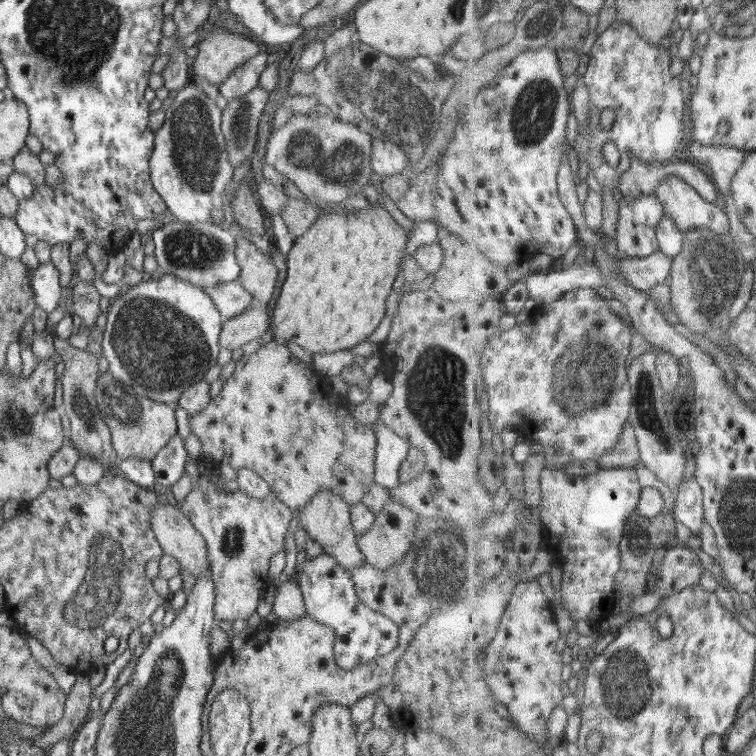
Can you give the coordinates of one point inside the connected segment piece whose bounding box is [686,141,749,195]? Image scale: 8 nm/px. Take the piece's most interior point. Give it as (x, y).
(724, 162)

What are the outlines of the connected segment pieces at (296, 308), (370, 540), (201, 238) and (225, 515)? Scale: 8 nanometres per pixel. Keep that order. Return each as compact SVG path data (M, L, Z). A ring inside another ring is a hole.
M379 202L372 208L352 210L347 216L340 215L340 208L338 207L335 207L334 210L331 207L326 207L324 211L325 215L318 217L312 226L310 226L309 231L306 231L294 240L292 248L287 254L287 275L278 301L276 301L275 307L271 310L272 320L270 320L269 330L269 337L271 339L285 341L286 345L290 342L295 343L312 355L352 350L356 345L368 341L368 338L375 332L385 316L386 300L390 296L392 284L396 280L396 274L398 274L401 268L401 261L404 259L407 240L409 239L407 229L398 225L388 211L384 209L384 205Z
M390 498L384 508L376 513L373 525L363 535L357 537L357 545L364 555L364 562L380 571L386 571L392 564L399 562L411 547L416 525L418 515L404 508L401 502L392 502Z
M174 220L155 230L150 238L154 241L154 258L162 268L162 272L204 289L239 280L240 266L236 263L234 255L234 234L212 221L186 224Z
M200 477L198 483L192 481L192 490L185 498L181 511L190 519L193 527L200 531L206 541L208 549L211 579L214 581L215 605L213 607L214 620L246 620L257 610L260 599L260 590L266 586L266 572L270 564L270 558L284 549L284 537L287 535L292 510L269 490L265 491L263 497L248 497L240 490L234 493L226 493L217 490L216 485L211 485L207 479ZM236 600L252 600L250 610L237 608Z

